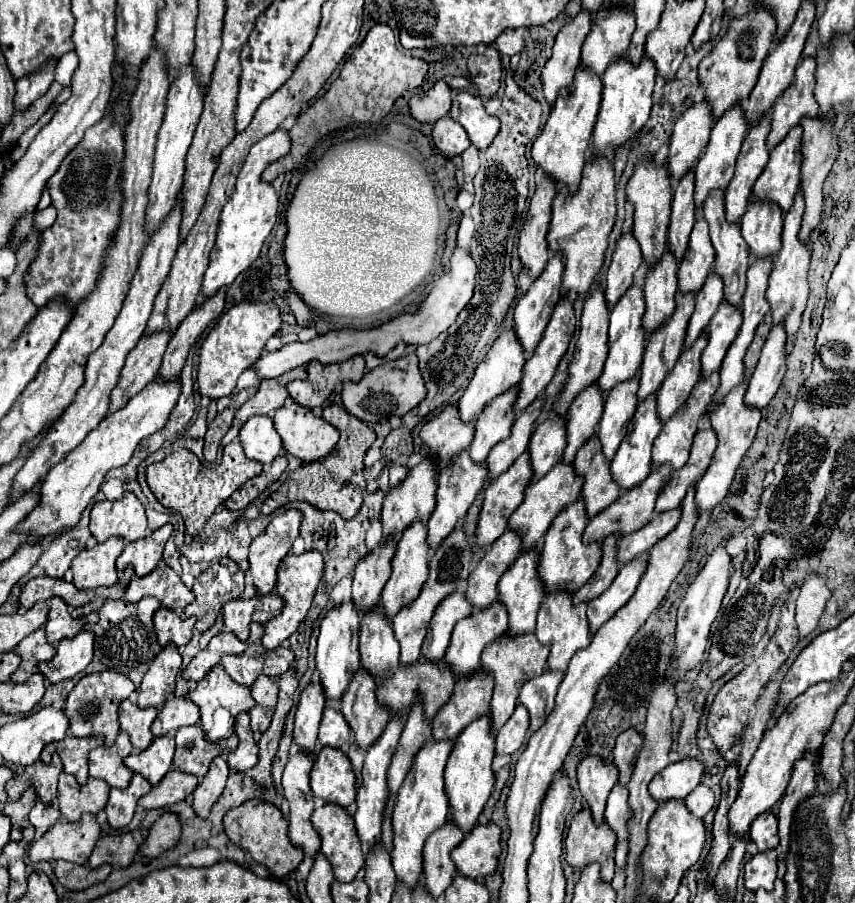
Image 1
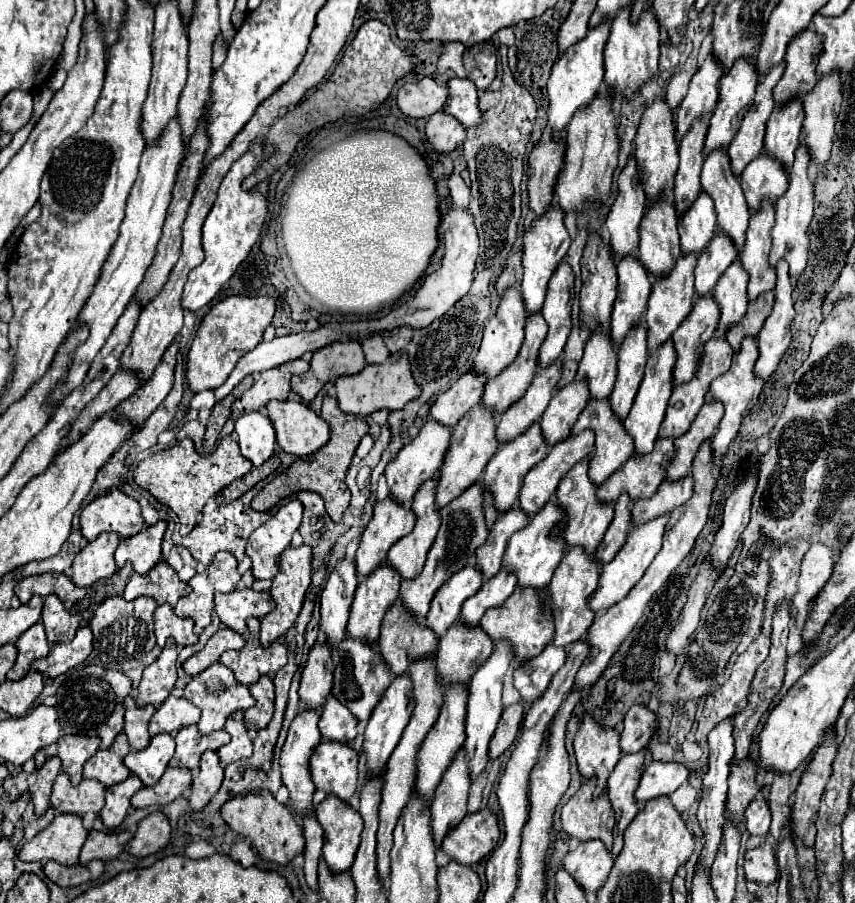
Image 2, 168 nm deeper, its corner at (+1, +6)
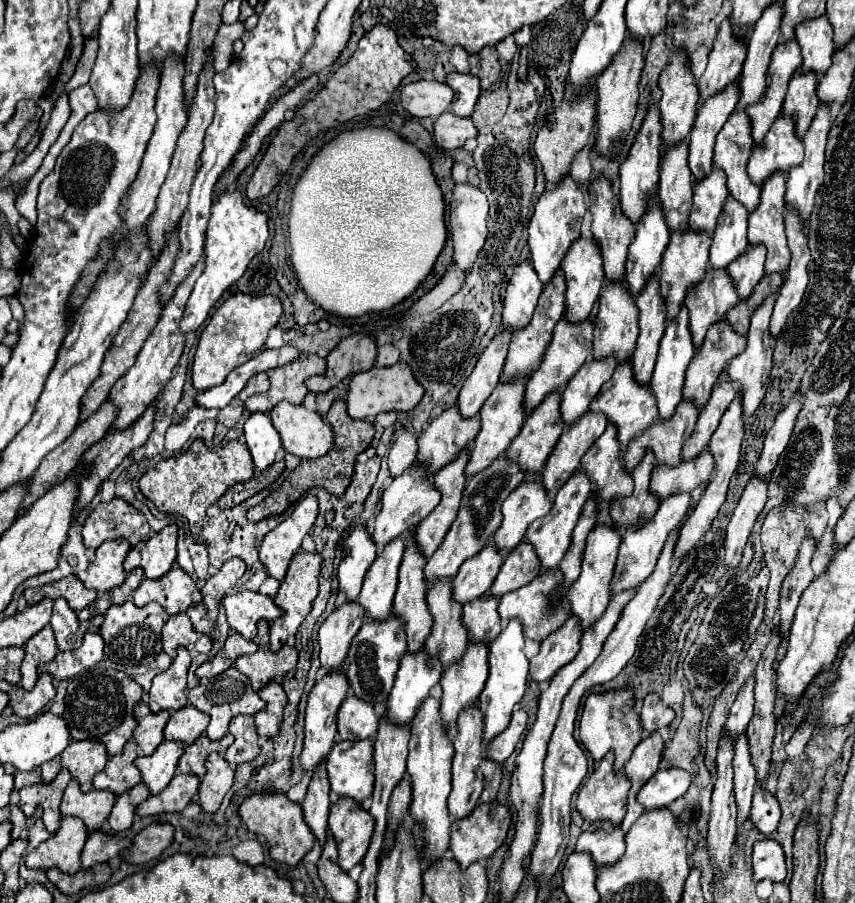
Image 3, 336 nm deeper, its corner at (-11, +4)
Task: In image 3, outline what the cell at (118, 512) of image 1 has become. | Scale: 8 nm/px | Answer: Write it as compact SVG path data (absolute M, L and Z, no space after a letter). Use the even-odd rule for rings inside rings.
M121 497L99 503L83 525L83 543L97 549L107 539L127 539L131 545L147 541L151 527L145 515Z

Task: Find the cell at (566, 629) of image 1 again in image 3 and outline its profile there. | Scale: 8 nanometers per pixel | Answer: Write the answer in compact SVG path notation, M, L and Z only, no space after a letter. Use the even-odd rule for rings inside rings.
M597 525L595 529L591 529L591 533L587 537L587 547L583 551L581 575L567 589L567 599L571 603L571 613L579 619L581 631L589 629L605 613L605 607L607 607L607 603L611 599L609 581L613 577L613 567L615 567L615 561L617 561L619 543L621 543L621 533L615 533L615 529L611 529L607 525Z

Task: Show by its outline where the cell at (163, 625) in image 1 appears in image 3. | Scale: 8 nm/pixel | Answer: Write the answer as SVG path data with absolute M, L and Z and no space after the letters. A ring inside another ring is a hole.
M185 613L171 615L169 621L165 623L163 631L161 631L161 637L163 637L163 651L169 657L177 655L179 645L187 647L189 651L197 651L197 653L209 653L211 651L211 637L195 631Z

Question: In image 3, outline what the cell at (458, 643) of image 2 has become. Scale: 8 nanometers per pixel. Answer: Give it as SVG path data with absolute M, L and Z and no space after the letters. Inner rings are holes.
M479 597L463 607L461 623L469 631L469 639L473 643L485 643L489 645L501 631L501 621L497 615L497 603L495 597Z

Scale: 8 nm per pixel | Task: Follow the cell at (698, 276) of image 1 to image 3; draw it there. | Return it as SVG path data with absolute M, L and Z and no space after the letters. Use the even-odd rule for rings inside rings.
M713 169L711 175L695 183L693 185L693 209L689 215L691 231L695 233L715 231L715 225L723 211L727 195L729 193L725 187L725 173L719 169Z

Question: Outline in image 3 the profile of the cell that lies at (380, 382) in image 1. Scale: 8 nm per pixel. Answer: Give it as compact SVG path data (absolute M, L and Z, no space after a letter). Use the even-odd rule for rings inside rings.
M395 363L393 367L383 369L369 369L363 373L357 373L349 383L349 395L347 395L347 413L353 419L373 419L375 415L383 411L411 411L421 401L425 389L417 383L417 379L411 373L411 367L405 363Z

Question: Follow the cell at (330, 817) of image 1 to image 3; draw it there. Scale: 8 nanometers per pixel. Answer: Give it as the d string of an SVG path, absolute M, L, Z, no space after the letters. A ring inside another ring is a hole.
M339 797L329 811L329 833L339 849L339 867L349 871L365 857L375 819L369 811L361 809L351 797Z

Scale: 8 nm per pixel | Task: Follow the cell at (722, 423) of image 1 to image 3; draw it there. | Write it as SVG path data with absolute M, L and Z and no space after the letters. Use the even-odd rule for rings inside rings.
M767 297L767 301L763 301L763 305L755 311L755 315L751 317L751 329L747 333L747 347L745 351L735 357L729 363L729 377L733 383L737 383L739 393L741 393L741 405L743 405L743 415L753 415L759 407L759 403L765 397L767 391L767 383L771 379L771 357L773 357L773 345L771 345L771 335L769 335L769 319L771 319L771 311L773 311L773 303L775 297Z

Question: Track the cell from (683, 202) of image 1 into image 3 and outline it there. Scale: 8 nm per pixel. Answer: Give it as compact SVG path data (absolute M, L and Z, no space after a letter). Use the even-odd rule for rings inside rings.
M733 83L701 105L689 135L689 169L695 181L701 181L711 173L715 137L723 129L727 117L735 111L735 101L739 101L739 95L735 93Z

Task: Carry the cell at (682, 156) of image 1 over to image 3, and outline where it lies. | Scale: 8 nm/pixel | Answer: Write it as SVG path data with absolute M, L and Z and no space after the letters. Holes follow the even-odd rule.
M725 19L709 53L707 69L697 83L701 101L707 101L715 93L737 81L745 61L745 51L745 43L739 45L739 41L735 41L735 33L731 33L731 23L729 19Z

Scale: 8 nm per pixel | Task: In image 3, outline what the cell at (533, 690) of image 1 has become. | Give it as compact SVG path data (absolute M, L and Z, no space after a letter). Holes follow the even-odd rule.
M575 615L567 619L567 625L559 629L559 633L553 633L553 637L547 637L547 641L541 643L539 653L529 661L529 677L535 683L545 683L555 677L555 673L571 663L575 655L579 653L579 623L575 621Z

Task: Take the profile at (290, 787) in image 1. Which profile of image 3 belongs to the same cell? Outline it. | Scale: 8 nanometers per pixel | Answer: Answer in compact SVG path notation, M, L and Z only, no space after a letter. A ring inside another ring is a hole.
M339 669L337 673L333 675L325 675L321 677L313 691L309 693L309 701L307 701L307 709L305 709L305 745L303 745L303 753L301 753L301 769L305 773L313 773L321 761L325 761L327 753L331 751L331 745L333 745L333 737L337 735L337 723L335 723L335 713L339 709L339 705L343 703L345 699L345 693L347 693L349 685L347 685L347 679L343 677L343 671Z

